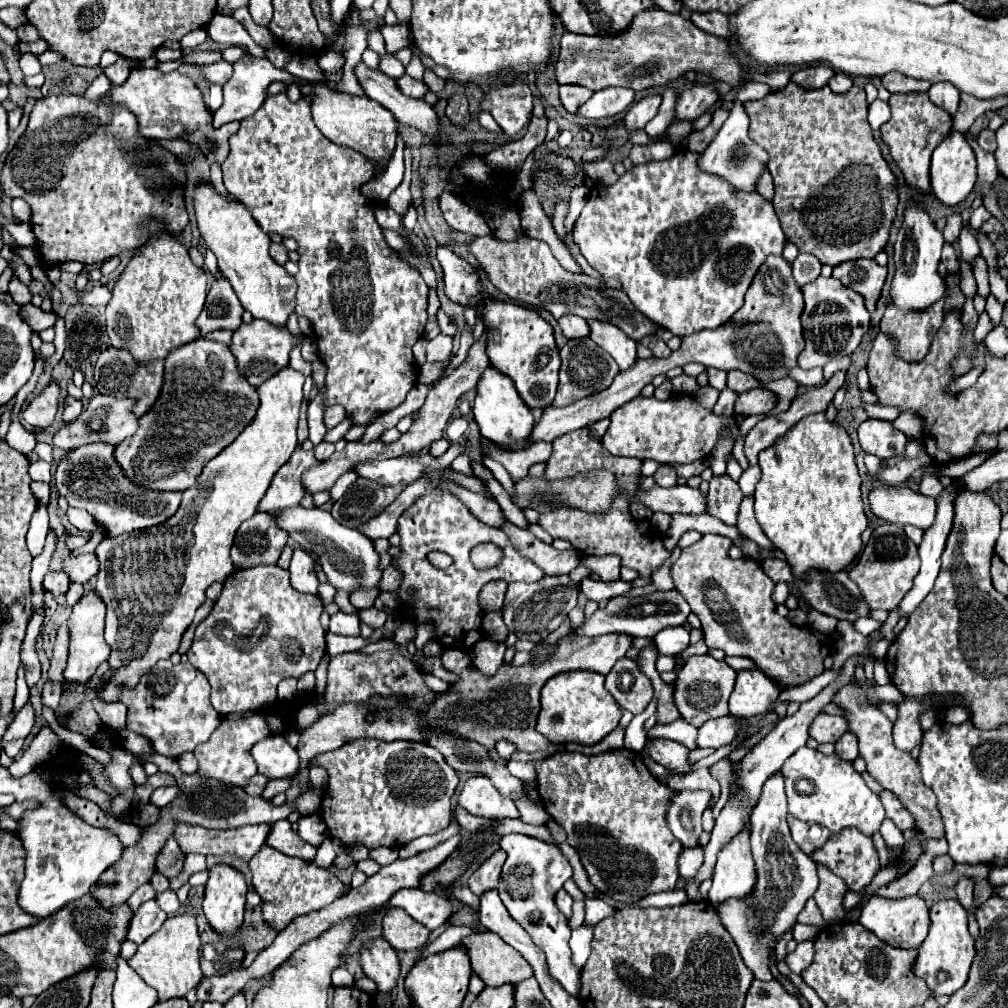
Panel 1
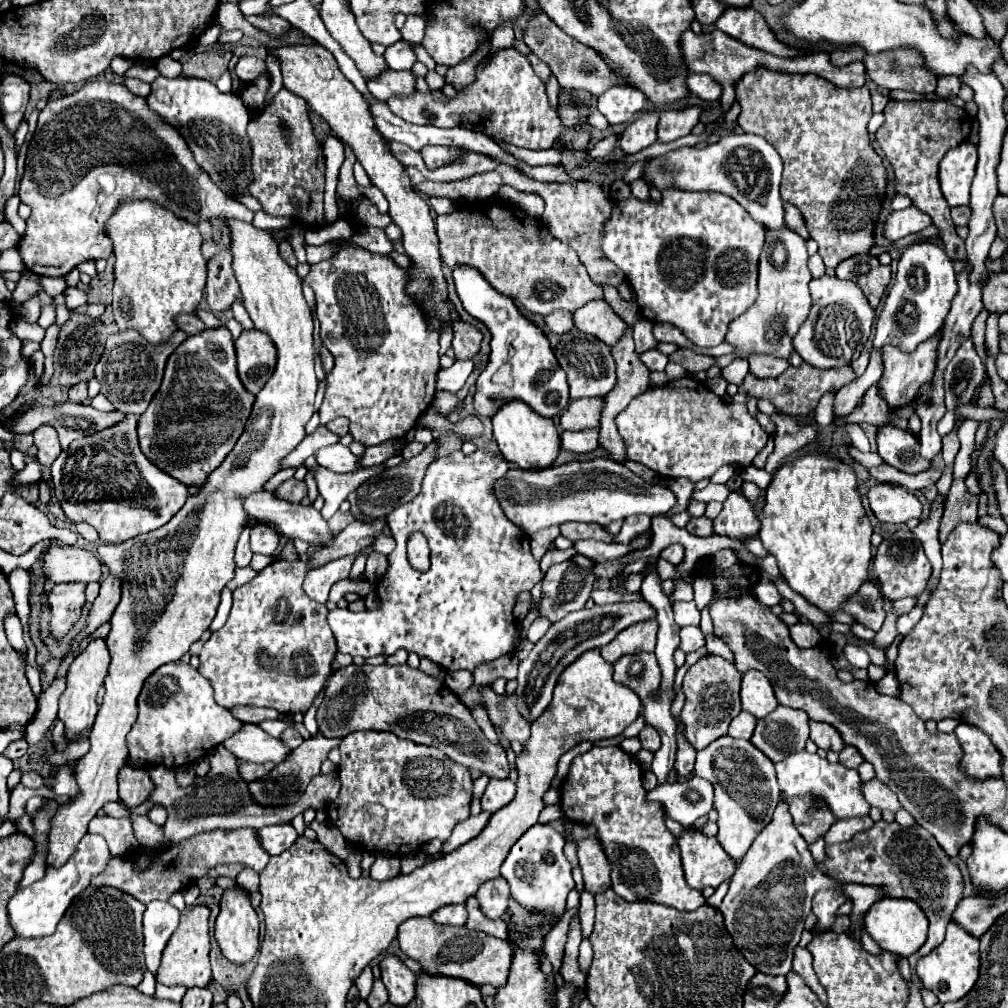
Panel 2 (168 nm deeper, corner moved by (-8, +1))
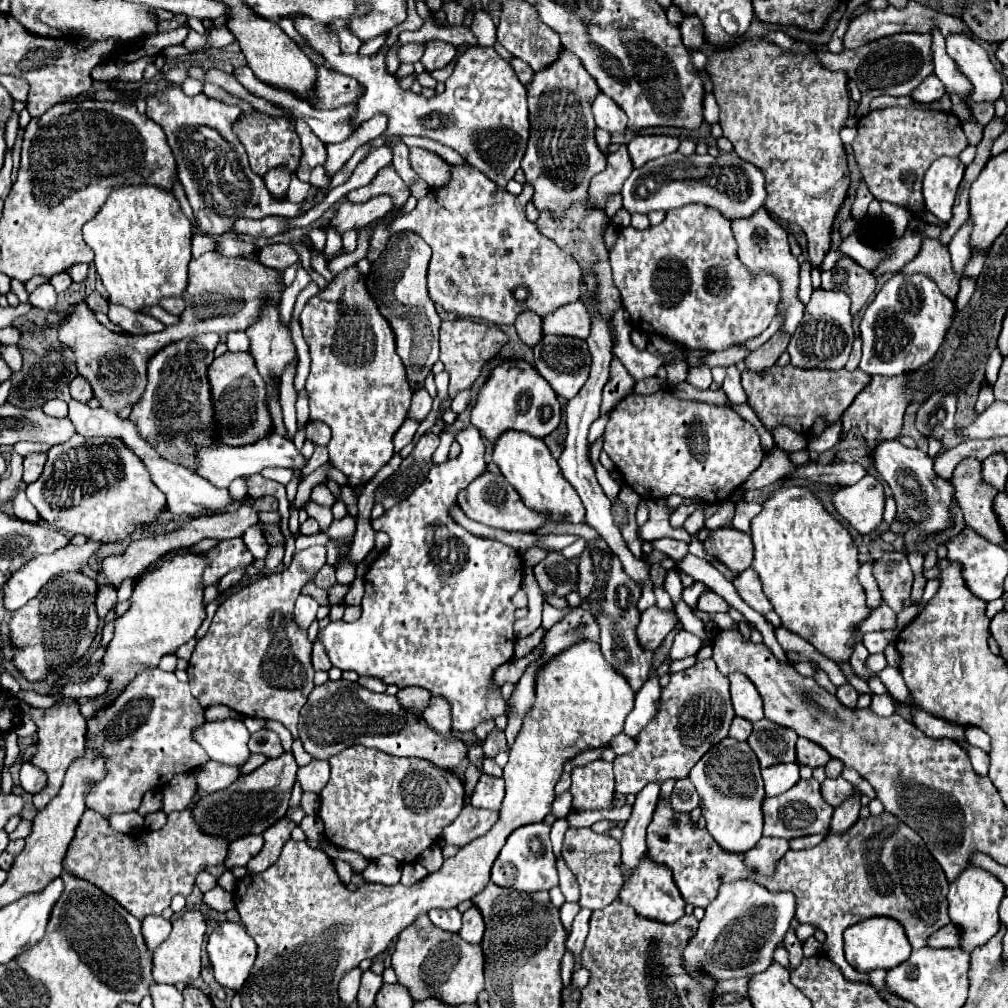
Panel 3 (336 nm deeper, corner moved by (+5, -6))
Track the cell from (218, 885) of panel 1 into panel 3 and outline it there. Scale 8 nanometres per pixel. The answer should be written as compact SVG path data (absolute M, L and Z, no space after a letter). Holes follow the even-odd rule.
M223 922L211 932L207 952L213 964L215 980L223 988L237 992L253 968L257 944L251 936L247 936L243 924Z

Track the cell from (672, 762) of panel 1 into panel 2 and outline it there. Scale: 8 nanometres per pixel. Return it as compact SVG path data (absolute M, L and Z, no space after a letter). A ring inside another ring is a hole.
M648 725L640 731L640 741L642 741L642 747L650 753L656 753L660 749L660 735L656 733L656 729L652 729Z

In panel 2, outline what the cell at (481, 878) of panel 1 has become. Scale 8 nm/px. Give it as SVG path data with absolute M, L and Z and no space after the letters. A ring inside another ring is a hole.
M504 877L486 881L476 891L476 899L480 901L480 909L484 915L488 915L490 919L500 919L500 915L508 909L508 901L510 901L508 883L504 881Z

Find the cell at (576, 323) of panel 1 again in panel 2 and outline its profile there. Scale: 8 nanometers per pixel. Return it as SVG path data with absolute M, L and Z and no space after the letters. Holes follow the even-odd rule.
M554 311L550 315L544 317L546 319L546 325L550 331L558 333L558 335L564 335L568 333L568 329L572 329L572 315L568 311Z

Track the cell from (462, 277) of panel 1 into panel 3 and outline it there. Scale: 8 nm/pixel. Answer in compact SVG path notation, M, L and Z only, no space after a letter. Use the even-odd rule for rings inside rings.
M507 360L505 364L499 364L489 382L481 388L477 404L471 410L471 424L477 426L491 442L507 430L519 430L535 438L545 438L559 426L559 422L561 404L555 392L551 392L547 380L543 380L543 376L539 376L539 372L535 372L535 368L525 360Z

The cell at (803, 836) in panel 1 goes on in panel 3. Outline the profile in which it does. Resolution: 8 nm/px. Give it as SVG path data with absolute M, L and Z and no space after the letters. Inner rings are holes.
M815 778L811 780L799 780L791 790L763 800L763 836L779 836L785 840L807 836L807 834L827 834L827 828L831 824L831 812L833 808L823 800L819 782Z

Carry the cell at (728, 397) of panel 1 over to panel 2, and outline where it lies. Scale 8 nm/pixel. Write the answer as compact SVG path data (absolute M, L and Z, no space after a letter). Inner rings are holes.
M804 363L802 367L790 367L786 373L782 373L778 379L756 379L748 373L748 377L744 379L744 383L738 387L738 393L746 393L746 395L754 395L756 399L768 399L780 413L786 415L808 415L810 411L814 411L814 407L818 405L820 397L834 389L838 391L842 385L854 381L854 373L850 371L848 365L844 367L836 367L836 369L816 369L810 367L808 363Z

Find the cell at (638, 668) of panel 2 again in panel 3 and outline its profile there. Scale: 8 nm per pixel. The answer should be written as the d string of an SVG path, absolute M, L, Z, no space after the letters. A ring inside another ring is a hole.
M599 536L595 540L587 540L585 550L579 556L579 598L581 598L581 608L591 612L595 616L595 622L601 628L601 652L607 658L609 664L617 672L621 672L633 690L639 690L643 682L649 676L651 662L653 662L653 652L647 652L639 648L639 642L635 640L635 628L639 624L641 612L637 610L637 602L641 598L641 588L631 580L615 556L611 548L607 548L607 542Z

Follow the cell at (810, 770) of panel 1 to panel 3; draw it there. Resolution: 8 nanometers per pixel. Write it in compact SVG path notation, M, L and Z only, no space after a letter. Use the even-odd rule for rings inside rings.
M775 764L769 768L763 768L763 782L765 782L765 794L767 796L779 796L789 788L789 784L799 782L799 766L793 764Z

